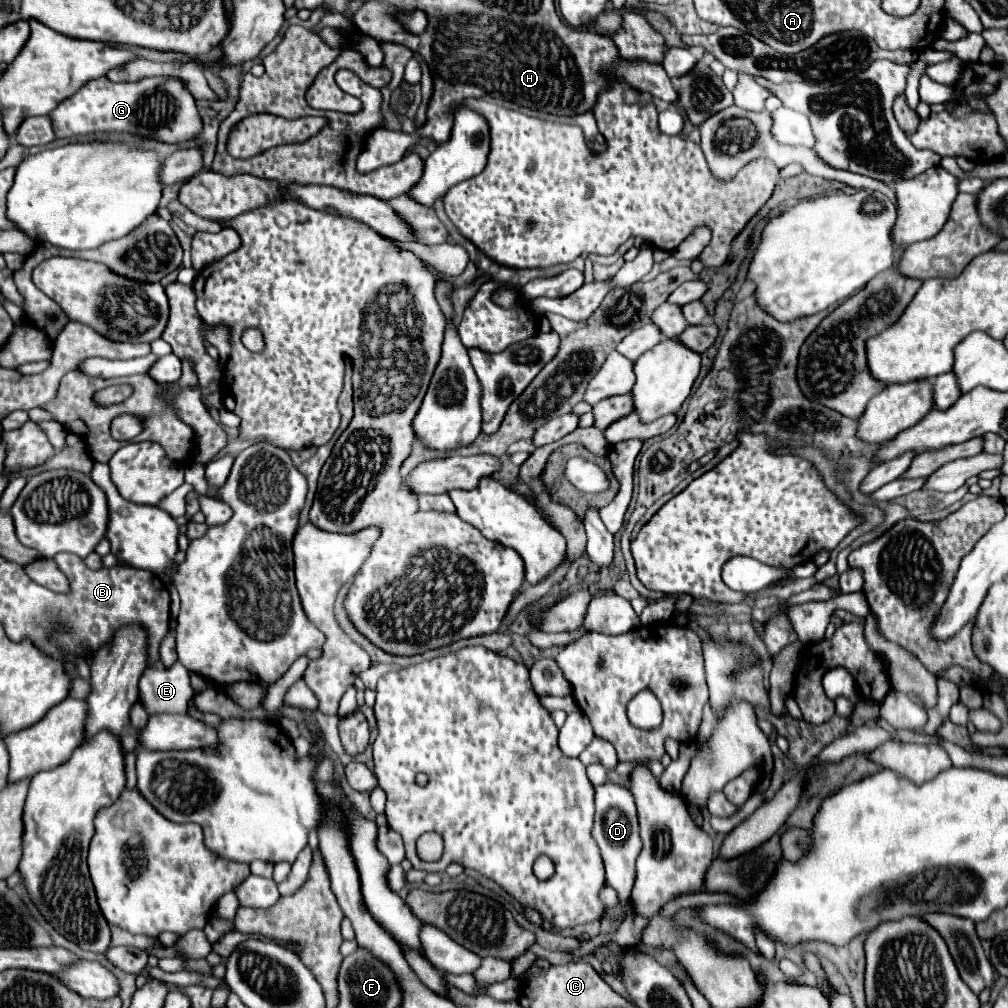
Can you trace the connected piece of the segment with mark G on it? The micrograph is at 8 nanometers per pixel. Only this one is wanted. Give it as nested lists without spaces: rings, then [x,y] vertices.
[[[100,77],[62,101],[50,113],[50,119],[56,137],[86,135],[88,131],[130,131],[164,143],[184,143],[202,129],[194,97],[172,77],[150,77],[138,83],[112,83]]]

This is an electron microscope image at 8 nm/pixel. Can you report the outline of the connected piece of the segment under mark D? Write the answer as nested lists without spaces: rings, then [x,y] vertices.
[[[604,783],[596,787],[596,815],[594,815],[594,827],[592,827],[592,837],[596,839],[604,867],[606,867],[606,883],[616,889],[620,907],[626,907],[630,897],[630,889],[636,879],[636,857],[640,855],[642,841],[638,835],[638,819],[636,819],[636,807],[634,799],[628,787],[614,785],[614,783]]]

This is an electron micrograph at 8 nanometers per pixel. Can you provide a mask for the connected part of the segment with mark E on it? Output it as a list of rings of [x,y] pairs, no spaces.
[[[156,661],[140,677],[140,703],[146,707],[148,715],[186,713],[192,695],[190,673],[180,663],[164,667],[162,661]]]

